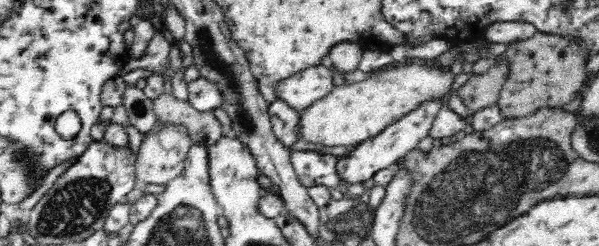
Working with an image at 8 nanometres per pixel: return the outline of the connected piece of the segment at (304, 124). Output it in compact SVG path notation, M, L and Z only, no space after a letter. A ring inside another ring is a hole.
M413 61L409 65L395 66L390 71L373 73L364 81L334 86L324 97L298 112L295 135L306 145L320 149L356 149L362 143L372 141L429 97L442 96L446 102L453 81L454 76L449 70L438 70L428 63Z

